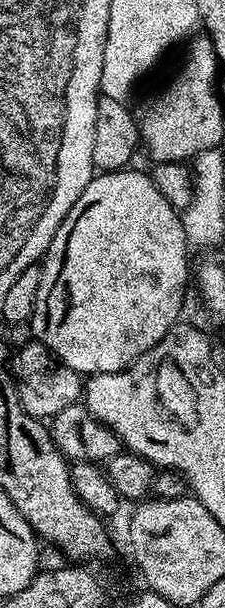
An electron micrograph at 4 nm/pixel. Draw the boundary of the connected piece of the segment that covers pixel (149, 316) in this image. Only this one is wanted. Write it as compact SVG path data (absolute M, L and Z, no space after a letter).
M122 170L107 172L102 171L100 174L94 175L93 181L83 190L83 194L79 194L79 198L75 202L75 206L71 206L71 210L67 214L67 218L63 218L63 222L59 226L59 230L55 230L55 238L51 238L49 243L49 249L45 251L43 257L43 263L41 267L41 281L39 282L38 296L35 298L34 312L31 319L31 327L33 326L32 335L35 339L40 342L43 346L47 346L54 352L54 354L62 360L67 366L71 366L71 370L80 372L82 374L119 374L123 369L128 368L129 365L134 364L135 361L145 352L153 351L156 344L161 343L161 339L164 336L169 335L169 331L175 327L178 323L177 320L181 316L181 307L185 304L185 287L190 287L191 284L191 268L189 272L189 255L191 255L191 249L188 242L185 240L185 228L181 225L181 217L178 209L171 206L171 202L167 202L167 198L163 198L163 194L159 194L159 186L155 186L152 175L146 174L145 176L141 172L131 172L132 170Z

